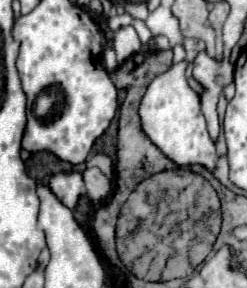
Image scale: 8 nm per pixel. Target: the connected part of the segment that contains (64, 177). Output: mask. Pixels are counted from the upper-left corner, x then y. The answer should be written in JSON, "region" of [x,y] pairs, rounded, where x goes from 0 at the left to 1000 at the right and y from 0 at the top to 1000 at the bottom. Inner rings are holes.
{"region":[[[324,597],[227,604],[219,618],[202,618],[202,653],[259,715],[308,715],[340,667],[340,625]]]}

